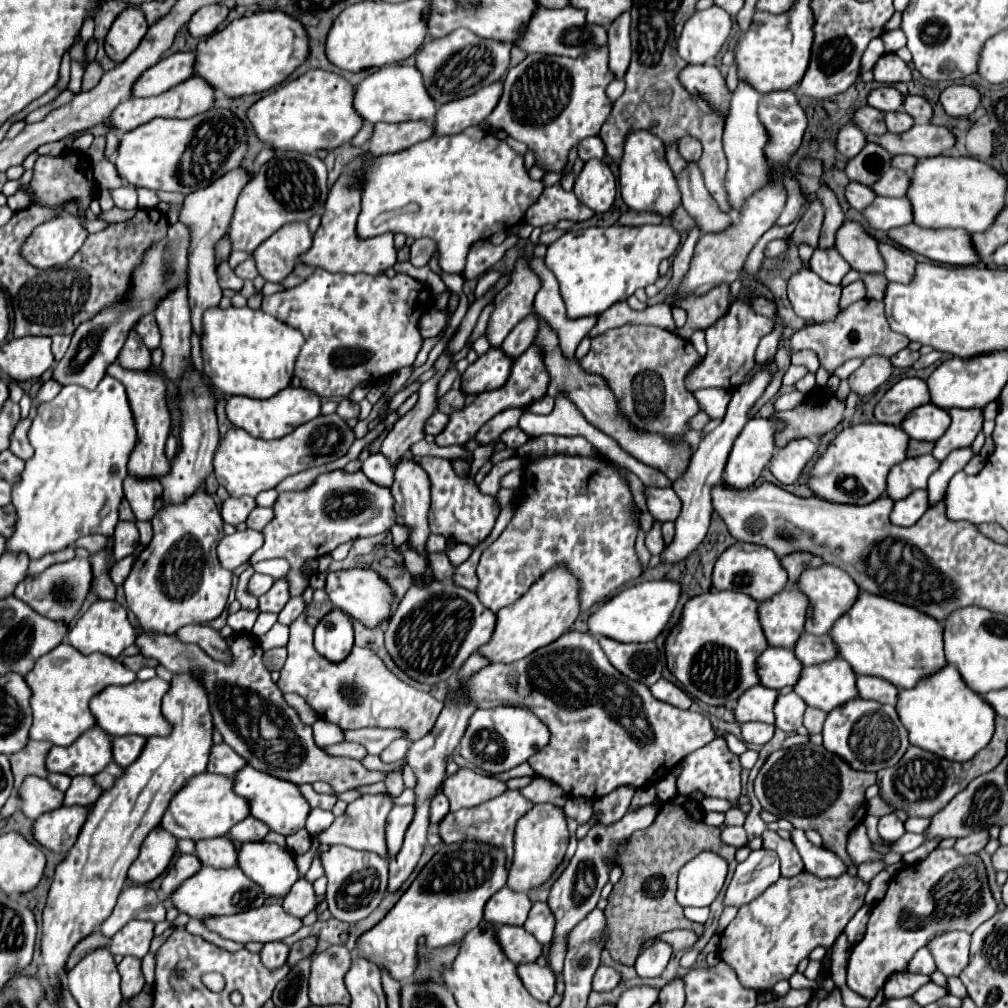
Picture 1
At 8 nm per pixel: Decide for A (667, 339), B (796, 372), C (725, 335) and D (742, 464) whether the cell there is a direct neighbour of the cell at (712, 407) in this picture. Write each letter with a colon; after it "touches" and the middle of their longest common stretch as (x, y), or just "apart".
A: touches (696, 402)
B: apart
C: touches (713, 387)
D: apart

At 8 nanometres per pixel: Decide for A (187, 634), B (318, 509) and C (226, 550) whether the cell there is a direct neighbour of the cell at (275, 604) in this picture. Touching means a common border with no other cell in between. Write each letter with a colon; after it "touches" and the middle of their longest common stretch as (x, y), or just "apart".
A: apart
B: touches (288, 586)
C: apart

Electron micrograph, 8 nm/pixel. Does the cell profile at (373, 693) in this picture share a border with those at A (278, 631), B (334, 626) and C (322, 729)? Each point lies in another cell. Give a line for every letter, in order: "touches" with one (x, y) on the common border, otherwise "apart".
A: touches (289, 636)
B: touches (323, 655)
C: touches (333, 722)

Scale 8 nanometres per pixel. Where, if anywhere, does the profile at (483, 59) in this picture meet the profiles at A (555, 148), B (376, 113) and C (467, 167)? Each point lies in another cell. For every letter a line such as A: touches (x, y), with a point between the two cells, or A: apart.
A: touches (506, 71)
B: touches (426, 87)
C: apart

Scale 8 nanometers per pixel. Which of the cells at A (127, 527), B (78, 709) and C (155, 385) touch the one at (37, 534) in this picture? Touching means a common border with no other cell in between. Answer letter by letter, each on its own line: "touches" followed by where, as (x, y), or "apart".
A: touches (115, 526)
B: apart
C: touches (132, 416)

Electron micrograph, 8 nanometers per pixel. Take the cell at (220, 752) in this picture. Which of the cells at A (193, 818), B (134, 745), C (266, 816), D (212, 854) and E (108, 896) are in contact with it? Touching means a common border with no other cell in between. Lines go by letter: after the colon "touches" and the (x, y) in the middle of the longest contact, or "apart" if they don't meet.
A: touches (219, 773)
B: apart
C: touches (239, 771)
D: apart
E: touches (209, 757)

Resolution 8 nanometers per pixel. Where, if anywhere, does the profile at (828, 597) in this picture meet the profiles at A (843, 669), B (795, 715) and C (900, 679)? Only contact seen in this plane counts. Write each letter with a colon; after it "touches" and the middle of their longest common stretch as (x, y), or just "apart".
A: apart
B: apart
C: touches (845, 613)

